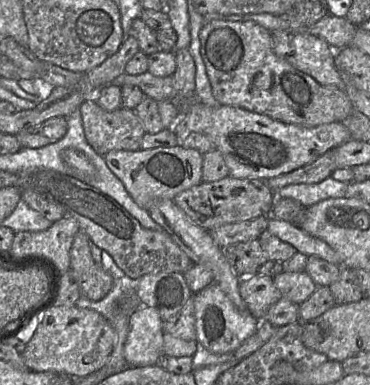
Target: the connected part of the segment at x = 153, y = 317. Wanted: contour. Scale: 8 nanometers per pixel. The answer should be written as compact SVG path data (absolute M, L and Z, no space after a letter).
M142 305L130 317L125 359L130 366L158 365L163 351L163 320L155 308Z

